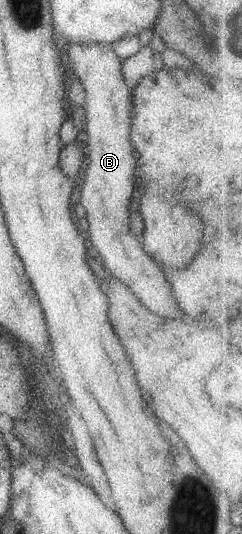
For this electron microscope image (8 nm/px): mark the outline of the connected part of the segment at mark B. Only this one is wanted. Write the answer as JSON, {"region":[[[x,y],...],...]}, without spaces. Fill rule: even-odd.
{"region":[[[61,43],[70,62],[70,72],[85,92],[86,165],[80,181],[78,202],[86,211],[88,229],[87,246],[112,278],[120,280],[140,301],[140,304],[158,316],[174,318],[178,312],[168,280],[159,266],[142,250],[142,242],[130,232],[128,204],[132,189],[136,187],[137,164],[130,144],[130,85],[120,72],[121,60],[108,43]]]}

